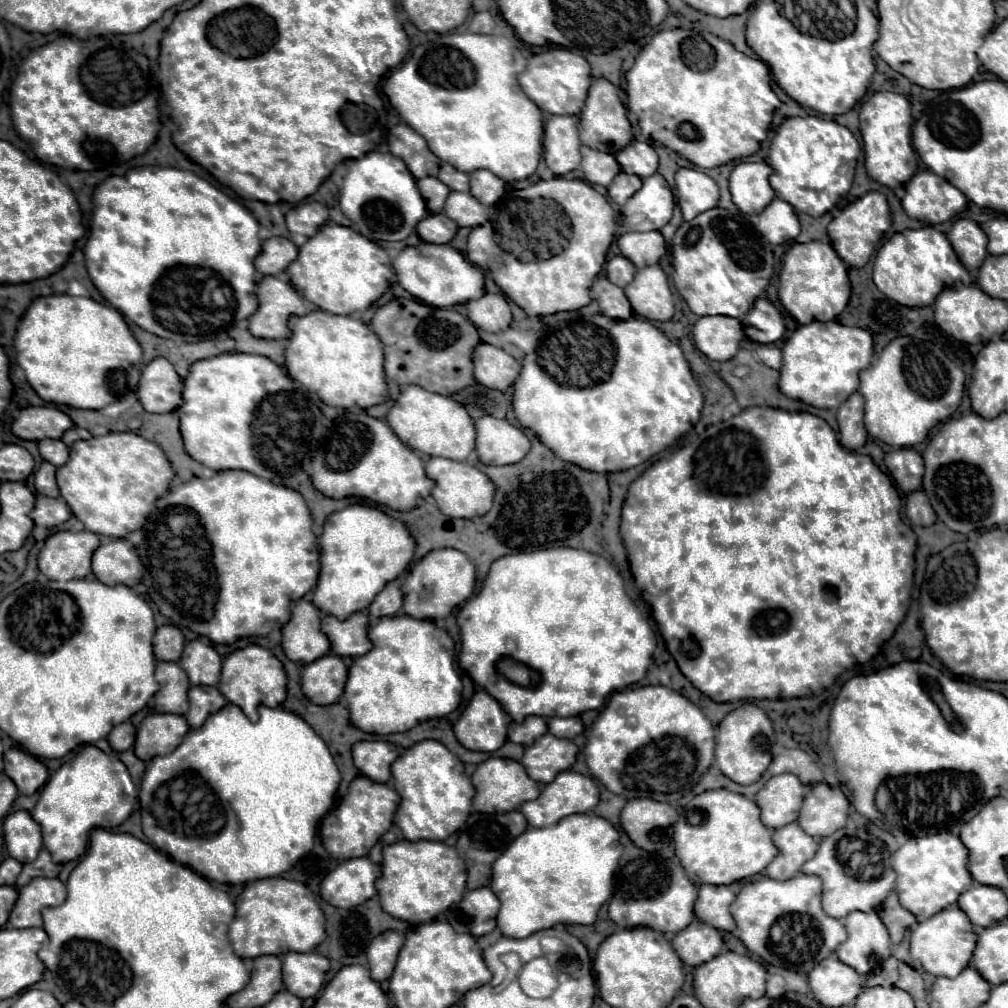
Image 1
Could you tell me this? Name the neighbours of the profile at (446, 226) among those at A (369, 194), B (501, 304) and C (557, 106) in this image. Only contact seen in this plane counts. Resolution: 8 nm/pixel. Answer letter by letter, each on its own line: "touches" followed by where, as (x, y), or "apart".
A: touches (420, 220)
B: apart
C: apart

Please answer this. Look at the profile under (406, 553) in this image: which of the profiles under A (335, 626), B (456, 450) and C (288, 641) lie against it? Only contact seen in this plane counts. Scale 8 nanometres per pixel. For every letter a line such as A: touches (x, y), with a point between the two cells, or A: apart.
A: touches (344, 618)
B: apart
C: touches (315, 606)

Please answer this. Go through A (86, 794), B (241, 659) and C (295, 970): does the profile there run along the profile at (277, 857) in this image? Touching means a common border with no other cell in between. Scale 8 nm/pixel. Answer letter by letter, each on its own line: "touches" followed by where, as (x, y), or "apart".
A: touches (137, 796)
B: touches (257, 710)
C: apart

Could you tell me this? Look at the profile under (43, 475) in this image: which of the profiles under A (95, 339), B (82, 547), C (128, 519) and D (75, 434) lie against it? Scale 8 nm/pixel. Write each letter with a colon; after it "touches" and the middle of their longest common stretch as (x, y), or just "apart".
A: apart
B: apart
C: touches (57, 483)
D: apart

